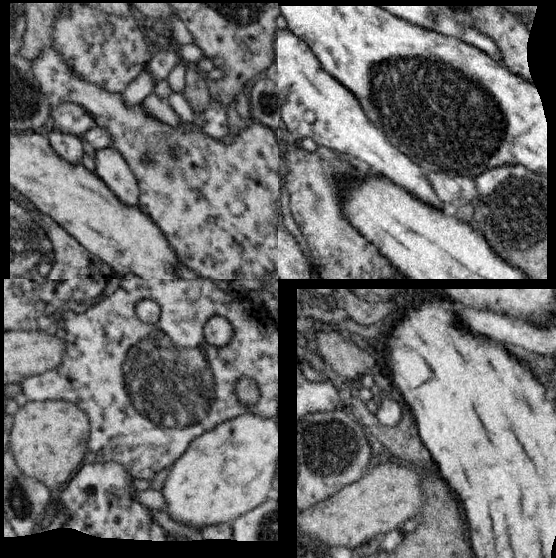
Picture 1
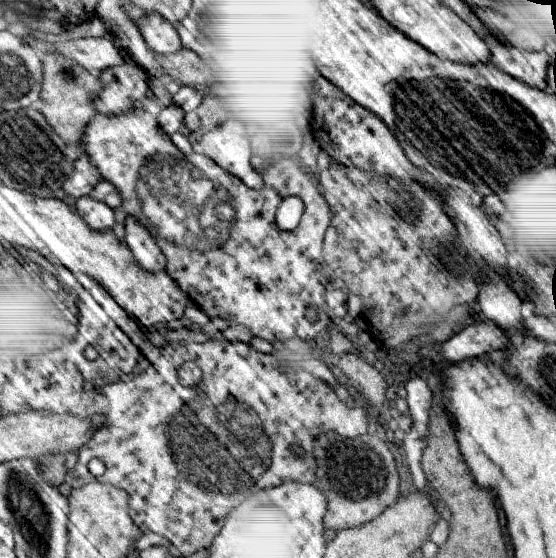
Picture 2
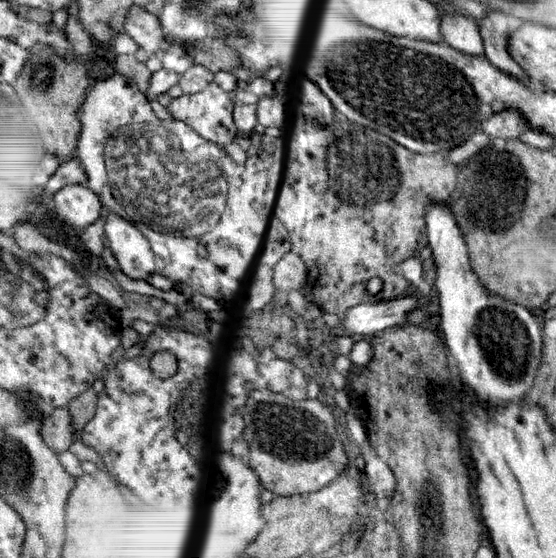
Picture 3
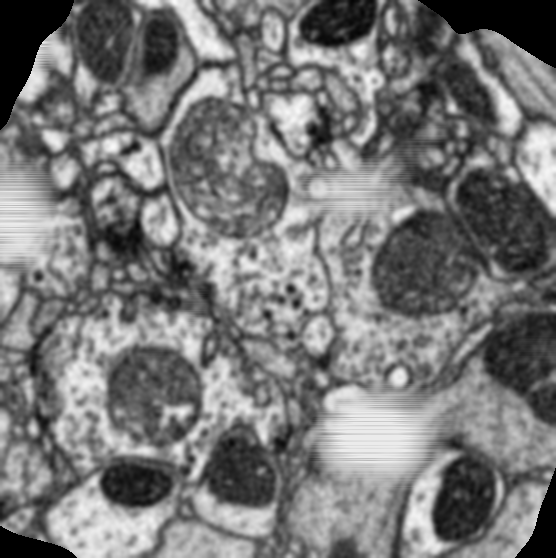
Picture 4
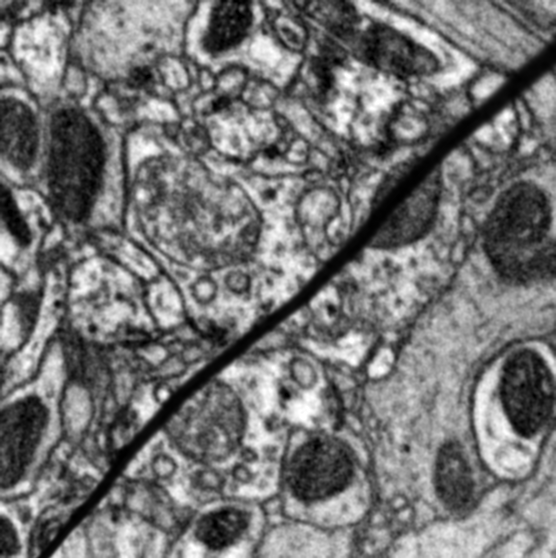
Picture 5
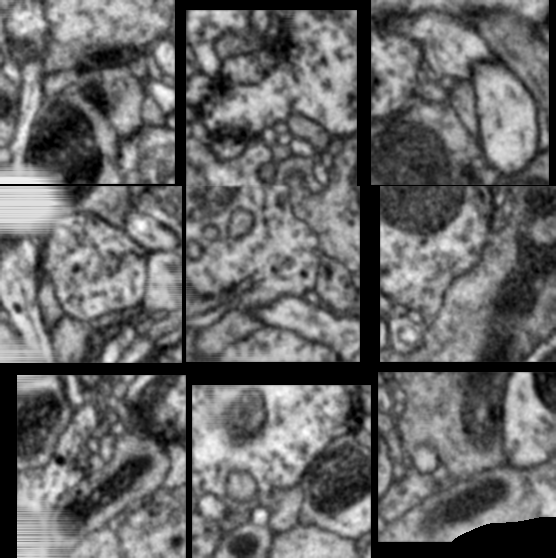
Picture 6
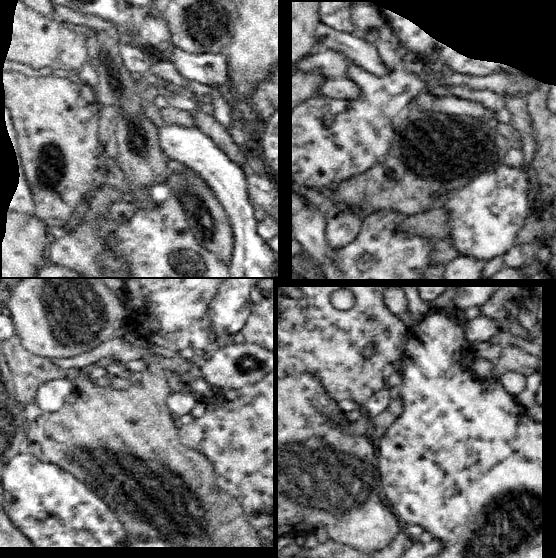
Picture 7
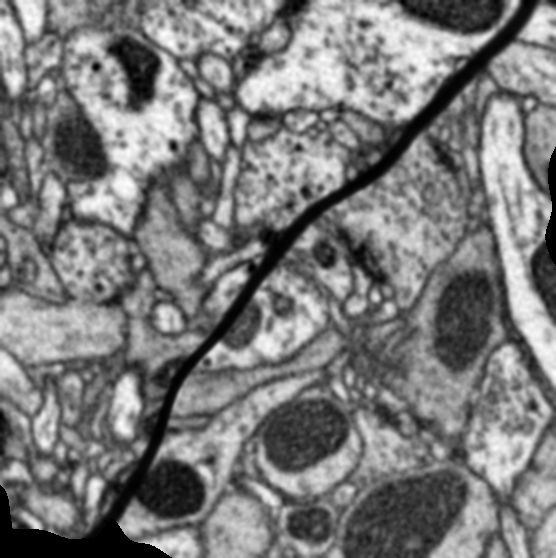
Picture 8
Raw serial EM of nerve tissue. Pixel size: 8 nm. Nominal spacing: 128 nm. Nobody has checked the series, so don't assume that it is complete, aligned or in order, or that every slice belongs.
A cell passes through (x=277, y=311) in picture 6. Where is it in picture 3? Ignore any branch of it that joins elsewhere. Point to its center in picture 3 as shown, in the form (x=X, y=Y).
(x=367, y=319)

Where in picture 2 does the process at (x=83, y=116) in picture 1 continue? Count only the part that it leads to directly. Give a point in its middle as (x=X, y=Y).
(x=80, y=184)

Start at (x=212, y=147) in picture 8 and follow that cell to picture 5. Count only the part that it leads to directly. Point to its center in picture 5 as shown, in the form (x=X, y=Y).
(x=146, y=108)

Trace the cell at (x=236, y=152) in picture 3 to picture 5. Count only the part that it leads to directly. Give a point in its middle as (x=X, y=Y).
(x=236, y=130)

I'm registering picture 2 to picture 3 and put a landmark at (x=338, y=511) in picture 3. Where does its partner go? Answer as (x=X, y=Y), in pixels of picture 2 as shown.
(x=378, y=546)

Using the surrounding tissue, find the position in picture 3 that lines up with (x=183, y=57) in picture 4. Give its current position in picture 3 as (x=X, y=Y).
(x=71, y=102)

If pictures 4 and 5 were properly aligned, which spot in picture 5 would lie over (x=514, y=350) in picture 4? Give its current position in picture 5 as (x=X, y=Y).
(x=511, y=229)

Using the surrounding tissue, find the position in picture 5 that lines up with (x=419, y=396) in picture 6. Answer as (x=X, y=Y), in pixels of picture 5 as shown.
(x=392, y=420)

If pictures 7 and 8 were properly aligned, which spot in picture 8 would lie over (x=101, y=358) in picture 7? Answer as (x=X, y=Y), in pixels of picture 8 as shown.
(x=352, y=396)

